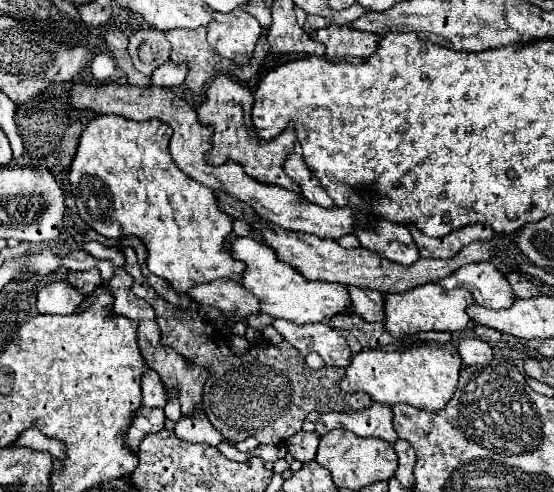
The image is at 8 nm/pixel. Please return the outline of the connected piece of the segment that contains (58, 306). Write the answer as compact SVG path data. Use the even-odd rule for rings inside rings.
M59 280L43 286L37 294L37 310L41 314L71 314L83 300L83 294L77 292L69 282Z

